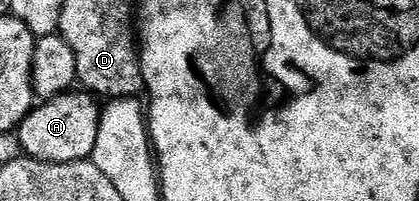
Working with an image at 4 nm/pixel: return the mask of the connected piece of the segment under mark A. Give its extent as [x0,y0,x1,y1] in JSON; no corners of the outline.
[17,89,99,163]

